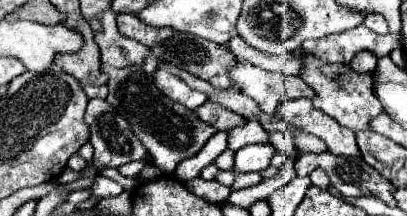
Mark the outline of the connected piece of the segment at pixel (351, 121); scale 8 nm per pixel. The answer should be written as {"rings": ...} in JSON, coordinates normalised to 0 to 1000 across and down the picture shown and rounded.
{"rings":[[[747,259],[742,269],[752,296],[742,361],[771,407],[776,444],[767,454],[771,500],[801,519],[816,537],[830,574],[865,593],[865,602],[904,602],[909,556],[929,528],[943,519],[939,481],[919,444],[919,343],[880,343],[860,315],[860,296],[806,296],[791,278],[776,278],[771,259]]]}

